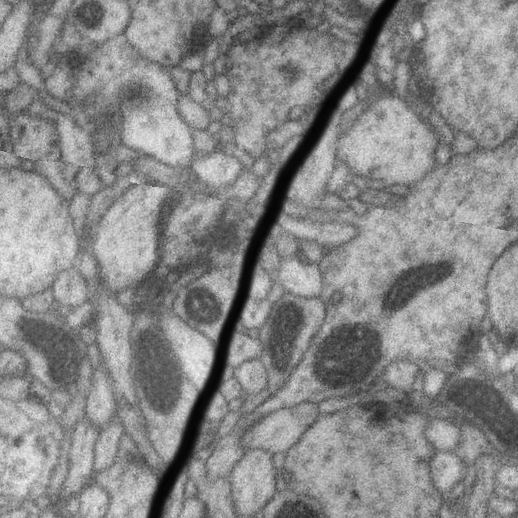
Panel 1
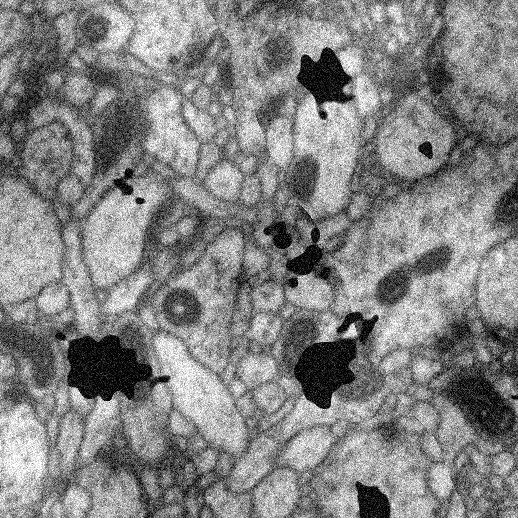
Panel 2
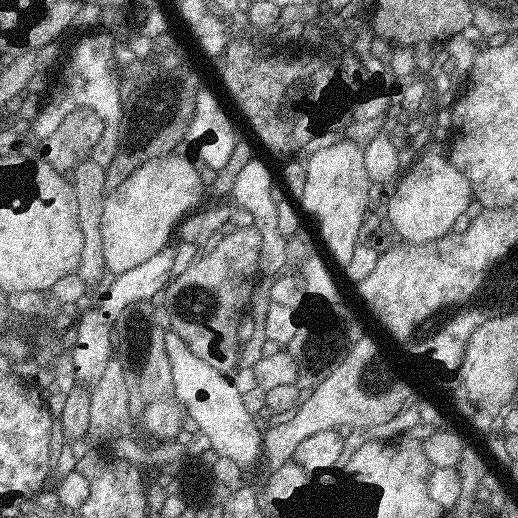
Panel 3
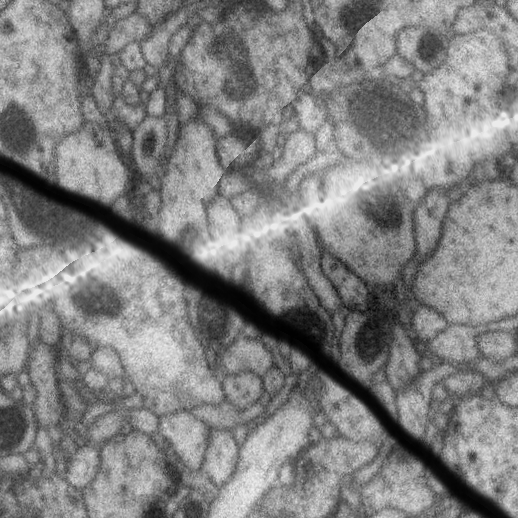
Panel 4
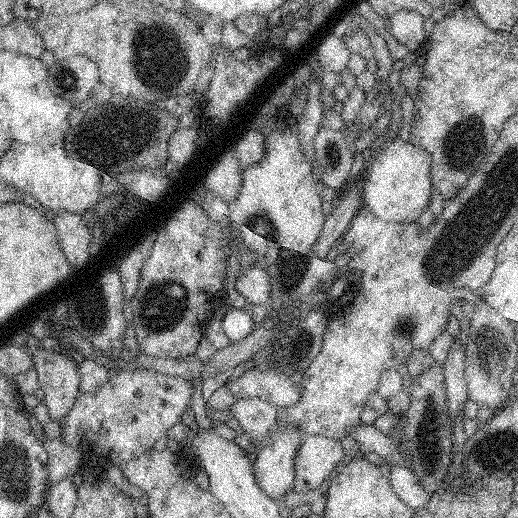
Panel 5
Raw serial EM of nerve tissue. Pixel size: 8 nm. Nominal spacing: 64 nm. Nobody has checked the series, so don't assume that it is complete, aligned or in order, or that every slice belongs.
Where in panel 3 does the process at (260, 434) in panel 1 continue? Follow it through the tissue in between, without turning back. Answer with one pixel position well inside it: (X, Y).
(318, 453)

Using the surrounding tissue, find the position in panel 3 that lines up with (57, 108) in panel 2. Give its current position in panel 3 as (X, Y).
(88, 94)

